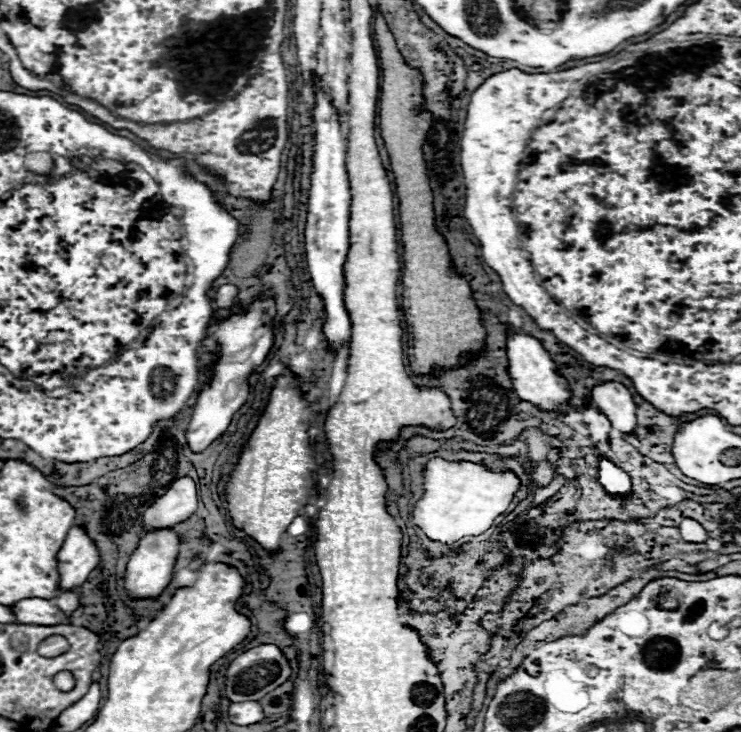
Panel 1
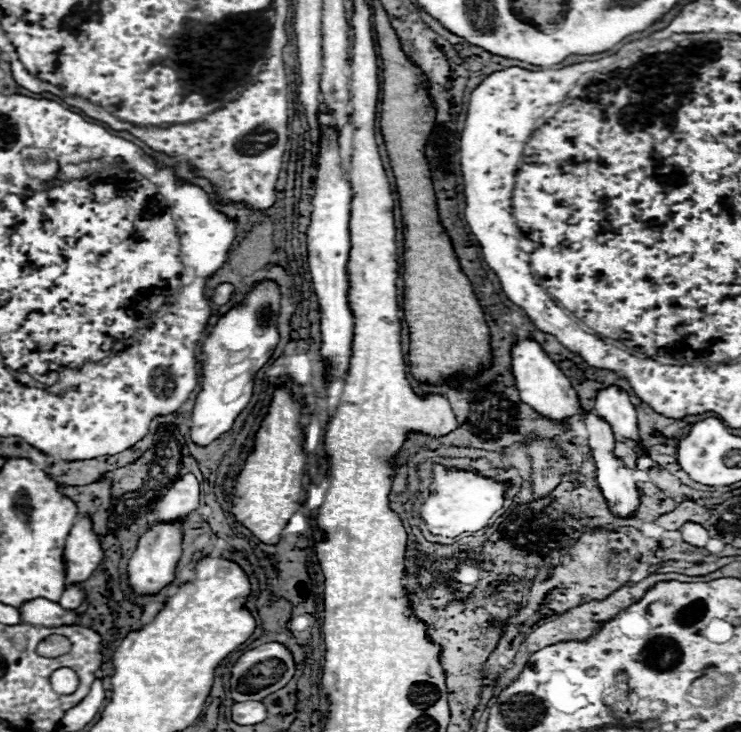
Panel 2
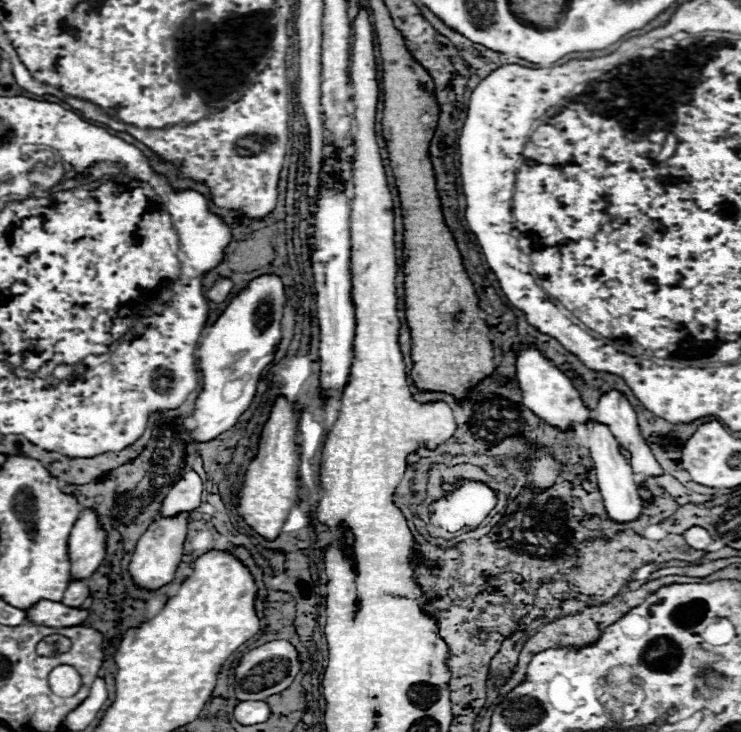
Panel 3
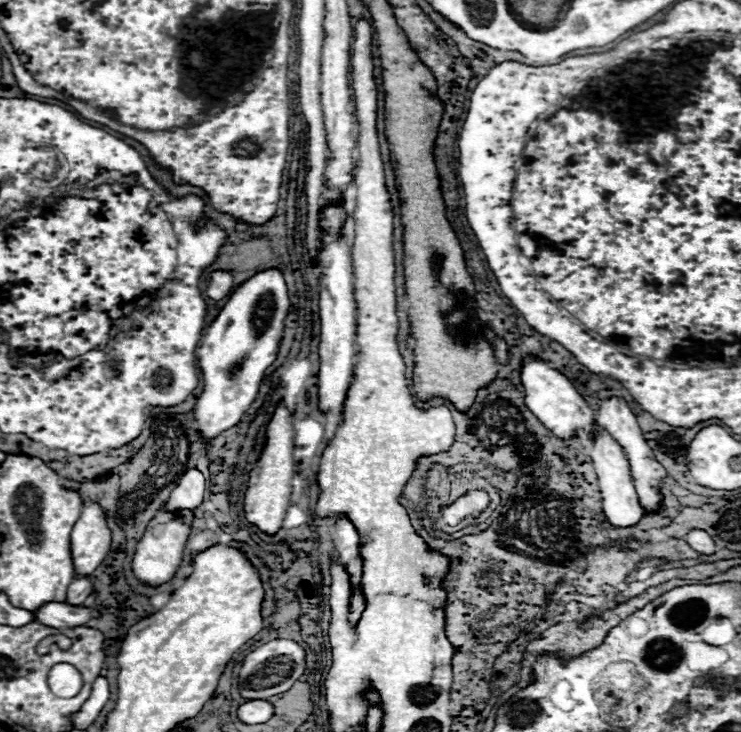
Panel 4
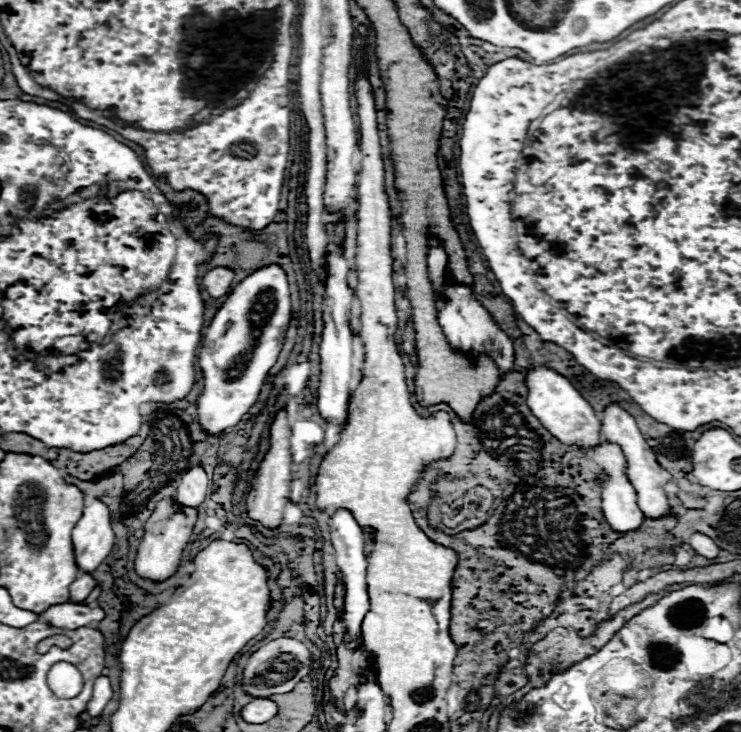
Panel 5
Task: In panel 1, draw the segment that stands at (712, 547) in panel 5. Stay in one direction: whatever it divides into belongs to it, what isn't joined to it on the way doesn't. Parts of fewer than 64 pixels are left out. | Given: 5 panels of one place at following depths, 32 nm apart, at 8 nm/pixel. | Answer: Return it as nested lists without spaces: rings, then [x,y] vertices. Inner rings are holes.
[[[684,518],[684,520],[680,522],[678,530],[680,530],[680,536],[682,536],[686,542],[704,542],[704,540],[708,540],[706,530],[702,528],[702,524],[698,524],[698,522],[692,520],[692,518]]]

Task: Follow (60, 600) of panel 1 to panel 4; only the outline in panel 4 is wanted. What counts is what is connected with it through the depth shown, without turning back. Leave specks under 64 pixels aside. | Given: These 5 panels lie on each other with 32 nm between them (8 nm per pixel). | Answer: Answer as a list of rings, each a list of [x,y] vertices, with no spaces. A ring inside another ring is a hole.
[[[76,578],[68,592],[66,592],[66,604],[82,604],[92,592],[92,584],[88,578]]]

